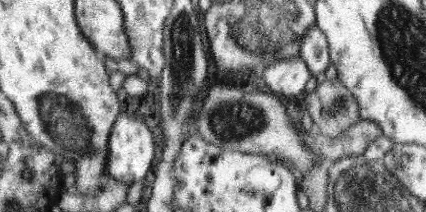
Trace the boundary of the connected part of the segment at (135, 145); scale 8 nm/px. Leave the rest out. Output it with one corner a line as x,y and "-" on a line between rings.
122,111
115,120
108,138
108,159
106,159
107,168
105,168
107,178
122,181
128,186
133,182
142,181
148,174
148,170
152,168
155,154
154,136
145,120
138,116
128,116
126,112

